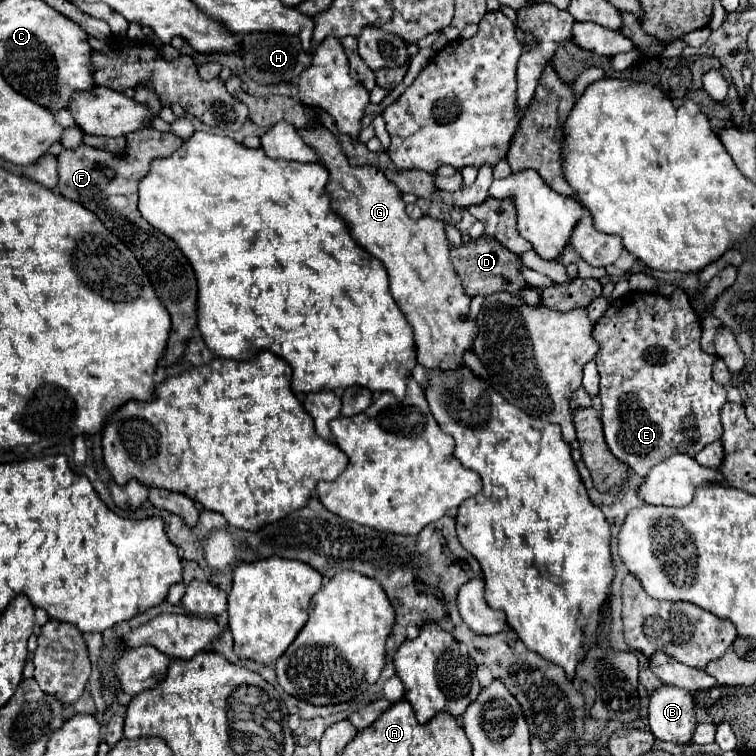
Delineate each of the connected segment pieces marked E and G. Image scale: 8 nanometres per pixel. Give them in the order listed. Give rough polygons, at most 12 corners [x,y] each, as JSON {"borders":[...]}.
{"borders":[[[684,290],[594,324],[610,452],[638,476],[720,440]],[[320,124],[298,128],[326,194],[384,264],[418,362],[462,364],[478,328],[444,224],[404,212],[374,166]]]}

